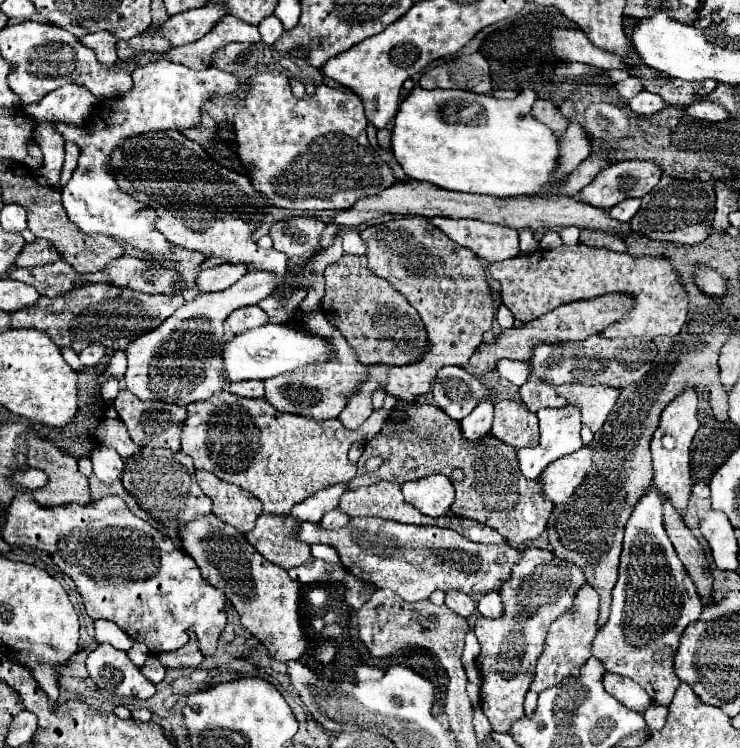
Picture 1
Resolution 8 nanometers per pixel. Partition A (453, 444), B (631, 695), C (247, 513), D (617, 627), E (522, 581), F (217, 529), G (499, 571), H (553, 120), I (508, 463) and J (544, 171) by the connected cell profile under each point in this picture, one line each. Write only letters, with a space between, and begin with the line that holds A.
A I
B
C
D
E
F
G
H
J

